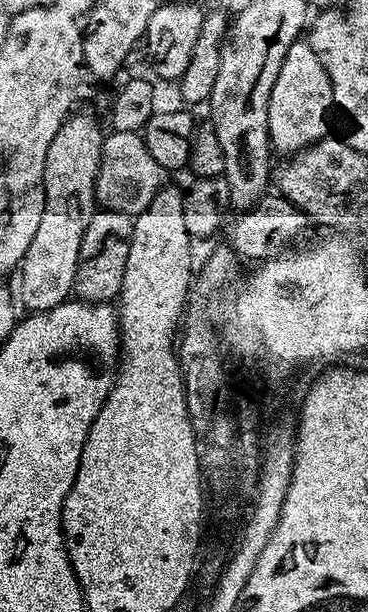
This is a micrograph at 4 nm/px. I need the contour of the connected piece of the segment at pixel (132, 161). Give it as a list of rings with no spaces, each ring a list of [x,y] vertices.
[[[111,131],[104,138],[99,172],[95,178],[95,198],[100,208],[120,211],[132,217],[139,215],[149,201],[157,197],[168,179],[168,172],[153,161],[140,132]]]

